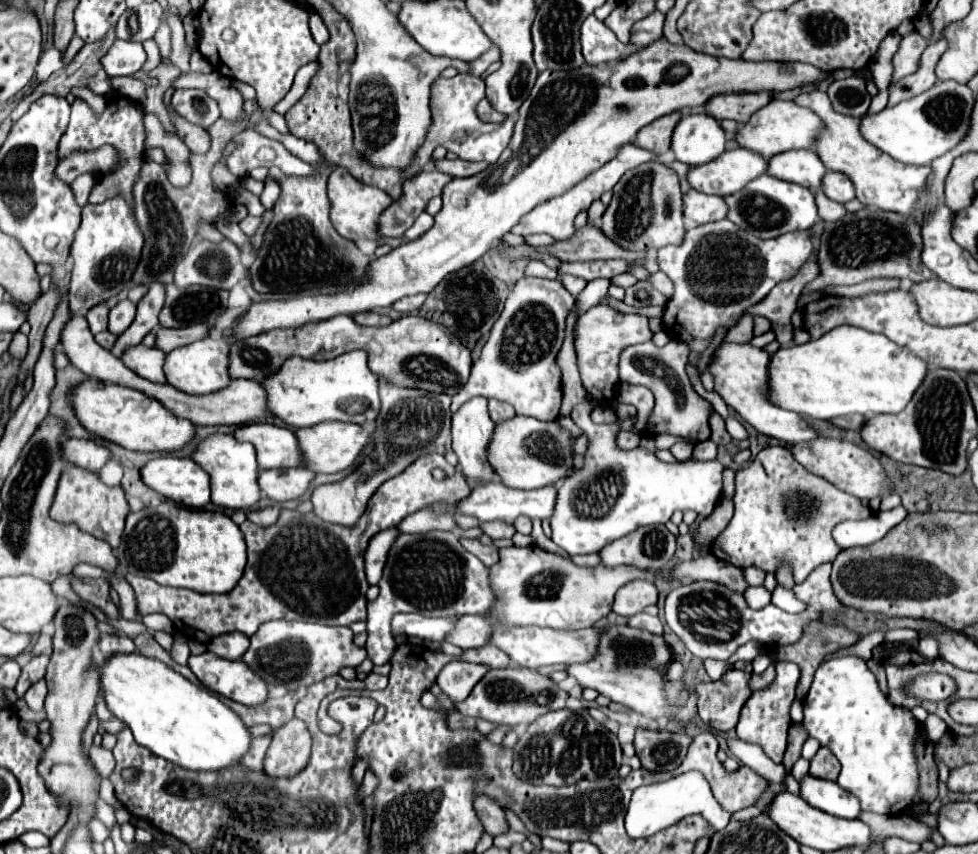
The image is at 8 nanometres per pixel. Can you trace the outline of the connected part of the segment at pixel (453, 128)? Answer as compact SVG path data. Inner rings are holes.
M457 74L455 78L437 78L433 84L433 94L431 94L431 112L433 112L433 122L425 140L425 146L421 146L421 162L429 162L431 152L435 146L445 146L447 150L455 152L461 160L469 162L497 162L501 152L509 146L515 120L509 116L501 124L485 124L477 118L475 106L485 98L485 82L479 76L473 74Z

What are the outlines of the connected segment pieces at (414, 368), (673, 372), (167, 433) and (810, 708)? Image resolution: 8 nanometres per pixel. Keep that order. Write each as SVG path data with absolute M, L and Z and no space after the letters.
M409 314L383 328L359 326L351 316L337 316L337 318L329 318L329 320L313 324L313 326L303 326L301 330L271 330L269 334L257 334L257 338L247 338L245 342L237 342L237 346L231 346L231 352L229 352L231 366L229 368L233 370L233 378L261 380L261 378L269 378L269 376L277 374L287 358L301 356L301 358L323 362L323 360L333 360L339 354L345 354L349 350L357 350L357 348L361 348L369 354L371 372L385 378L389 384L399 386L399 388L419 388L419 390L427 390L427 392L443 392L449 396L455 396L465 386L465 382L469 378L469 370L473 366L469 348L465 348L455 338L455 334L451 334L449 330L445 334L441 324Z
M651 340L645 344L627 346L621 352L621 382L627 384L643 384L655 394L655 408L653 416L649 418L649 434L675 434L681 438L693 438L693 440L707 440L709 430L709 412L711 404L703 400L691 386L691 380L687 376L687 354L689 348L685 342L669 342L667 346L659 348Z
M85 382L71 396L71 404L87 430L127 450L175 452L195 438L195 424L191 420L177 416L159 400L135 388L103 382Z
M839 656L825 660L813 678L813 684L803 700L803 726L807 734L827 746L841 762L837 784L861 800L861 808L877 814L901 814L913 806L919 796L919 764L915 756L915 742L921 738L921 726L911 710L893 706L879 688L877 678L859 656Z

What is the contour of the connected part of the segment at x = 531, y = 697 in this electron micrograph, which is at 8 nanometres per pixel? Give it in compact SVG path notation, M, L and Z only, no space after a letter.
M501 668L489 670L489 674L481 678L473 692L463 702L457 702L455 708L465 716L485 718L489 722L505 726L517 726L531 724L535 718L547 714L549 710L565 708L565 700L567 692L561 690L555 682L551 682L547 676L529 668Z

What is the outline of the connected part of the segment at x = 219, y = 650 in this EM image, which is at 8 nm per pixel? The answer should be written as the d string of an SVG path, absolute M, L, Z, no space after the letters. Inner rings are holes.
M237 632L221 634L221 636L213 638L207 646L209 652L213 652L225 660L239 660L247 648L249 648L249 644L247 644L245 634L237 634Z

